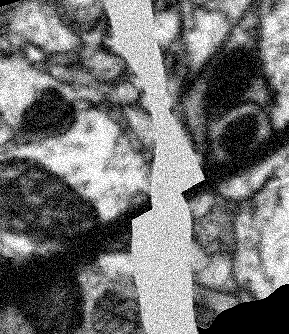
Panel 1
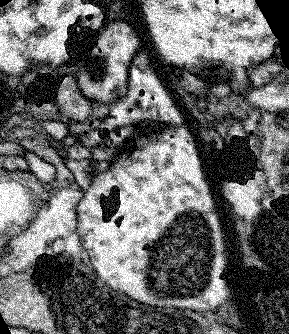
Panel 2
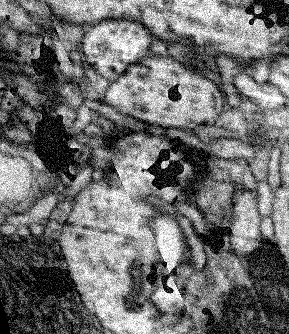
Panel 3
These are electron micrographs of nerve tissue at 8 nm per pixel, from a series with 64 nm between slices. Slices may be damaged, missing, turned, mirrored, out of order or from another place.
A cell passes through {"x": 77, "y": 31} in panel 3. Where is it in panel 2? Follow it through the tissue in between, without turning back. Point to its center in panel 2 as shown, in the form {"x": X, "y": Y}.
{"x": 72, "y": 105}

